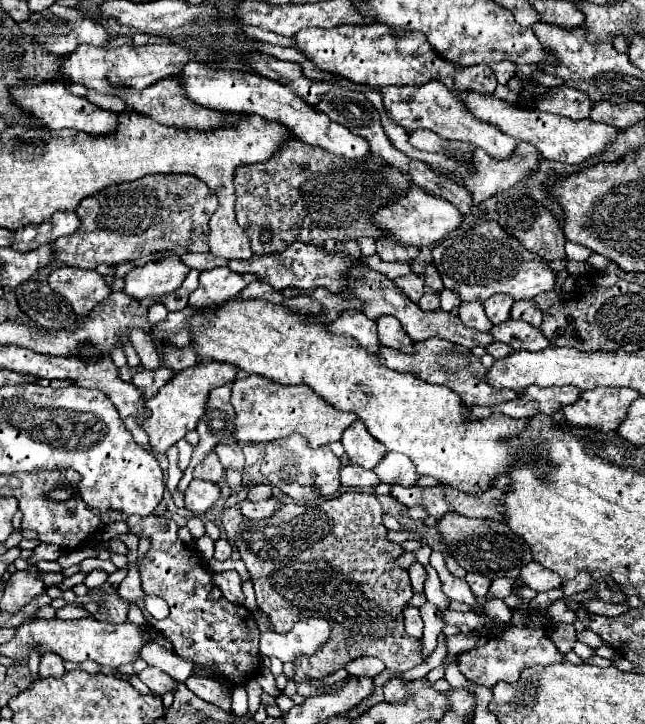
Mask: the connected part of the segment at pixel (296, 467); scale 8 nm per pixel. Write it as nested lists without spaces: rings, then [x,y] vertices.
[[[289,435],[277,439],[265,447],[265,457],[261,463],[261,473],[273,487],[279,487],[285,495],[295,501],[313,501],[317,497],[331,497],[341,487],[339,483],[339,457],[331,453],[329,447],[309,447],[301,435]]]

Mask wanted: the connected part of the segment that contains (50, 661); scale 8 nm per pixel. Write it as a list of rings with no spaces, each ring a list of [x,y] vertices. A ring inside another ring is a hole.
[[[43,655],[39,663],[39,675],[41,677],[61,677],[65,673],[63,659],[57,655]]]

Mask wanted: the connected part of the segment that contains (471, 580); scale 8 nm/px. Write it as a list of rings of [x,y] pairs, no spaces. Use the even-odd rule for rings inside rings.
[[[467,573],[465,581],[469,583],[469,587],[473,589],[473,593],[475,593],[477,597],[485,597],[485,595],[487,595],[487,589],[489,589],[489,585],[491,585],[491,581],[489,581],[487,577],[477,575],[477,573]]]

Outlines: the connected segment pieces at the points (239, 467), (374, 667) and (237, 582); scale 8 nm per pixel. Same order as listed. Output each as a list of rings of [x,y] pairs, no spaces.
[[[229,443],[229,445],[217,445],[215,453],[219,455],[219,461],[223,463],[225,469],[233,469],[233,471],[243,471],[245,467],[245,457],[243,451],[237,443]]]
[[[361,657],[361,659],[355,659],[353,663],[345,665],[345,669],[349,671],[349,675],[373,679],[375,675],[379,675],[381,671],[385,671],[385,665],[377,657]]]
[[[223,571],[223,573],[215,573],[213,575],[213,583],[221,589],[221,593],[237,605],[243,605],[245,595],[241,591],[241,577],[237,571]]]

